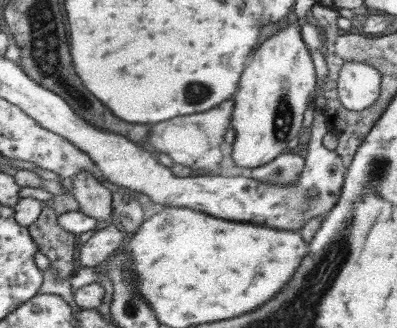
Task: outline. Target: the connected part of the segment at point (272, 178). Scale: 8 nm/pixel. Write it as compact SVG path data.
M283 153L269 164L250 169L250 176L271 184L292 184L302 171L304 158L294 153Z

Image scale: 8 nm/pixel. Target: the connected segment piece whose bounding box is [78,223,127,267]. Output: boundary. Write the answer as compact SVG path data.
M109 223L101 225L83 247L78 247L80 262L84 266L95 267L105 262L123 244L127 244L125 234L117 226Z

